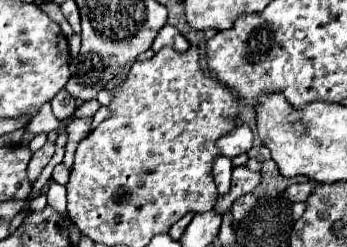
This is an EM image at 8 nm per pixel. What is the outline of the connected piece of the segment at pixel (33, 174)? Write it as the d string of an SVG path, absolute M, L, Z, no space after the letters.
M47 142L43 148L39 148L39 150L31 156L31 160L29 160L29 164L27 164L27 180L29 180L31 184L39 178L39 174L43 172L43 168L47 166L47 162L51 160L53 152L55 152L55 144Z

